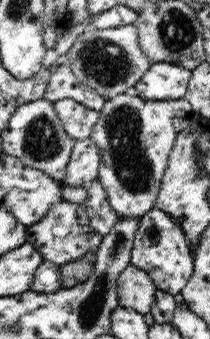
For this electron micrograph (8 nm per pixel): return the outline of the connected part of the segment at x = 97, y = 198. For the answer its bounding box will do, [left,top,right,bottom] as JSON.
[85,179,123,237]

